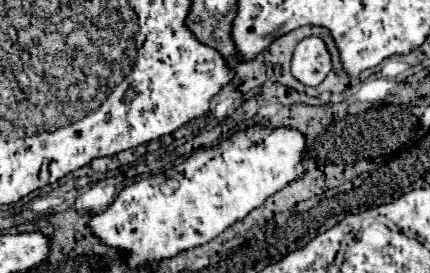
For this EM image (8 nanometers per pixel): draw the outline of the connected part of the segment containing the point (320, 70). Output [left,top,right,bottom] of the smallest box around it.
[292,35,332,85]

